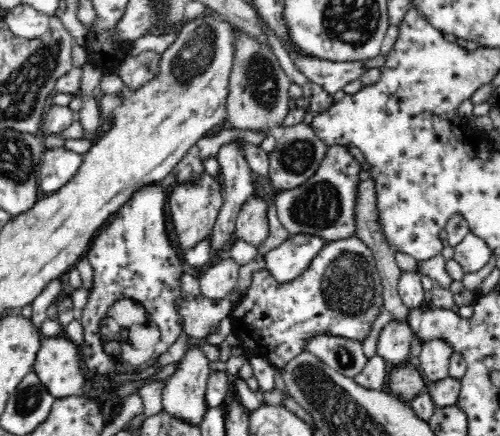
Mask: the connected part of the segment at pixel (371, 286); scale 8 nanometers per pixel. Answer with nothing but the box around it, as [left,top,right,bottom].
[229,235,384,369]

